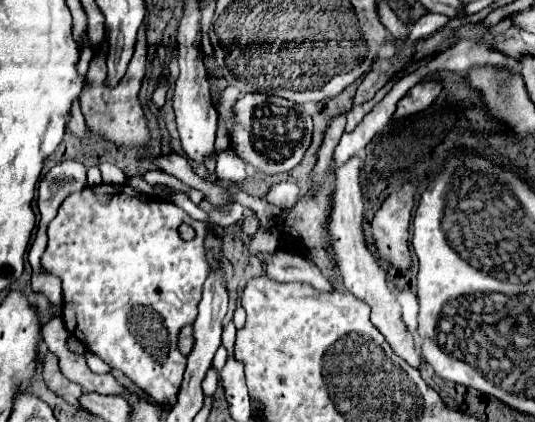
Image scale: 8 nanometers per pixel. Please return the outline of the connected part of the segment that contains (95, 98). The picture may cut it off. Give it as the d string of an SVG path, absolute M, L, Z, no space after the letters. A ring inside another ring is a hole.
M147 16L141 24L141 30L137 34L137 46L133 52L133 58L127 66L125 76L121 78L121 82L117 86L109 86L105 82L107 78L107 64L105 64L105 46L107 46L107 30L105 30L105 38L99 46L99 52L93 56L91 64L89 64L89 86L85 90L85 94L81 94L81 112L85 116L87 128L91 134L95 136L103 136L105 140L113 142L113 144L123 144L123 146L147 146L147 142L151 140L149 134L149 126L147 126L147 118L143 112L143 106L139 102L139 90L141 90L141 82L145 78L145 60L147 60Z

